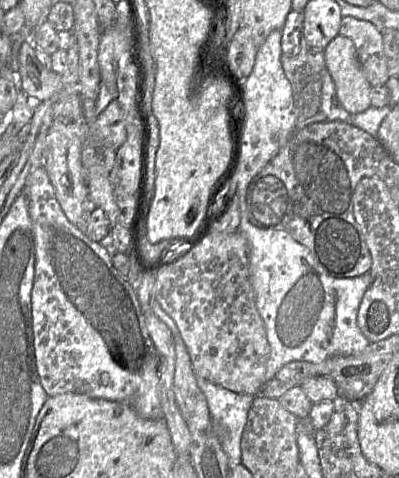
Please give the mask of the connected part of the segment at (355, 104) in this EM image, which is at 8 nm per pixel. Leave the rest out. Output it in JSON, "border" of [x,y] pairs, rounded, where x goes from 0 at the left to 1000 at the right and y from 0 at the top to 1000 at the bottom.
{"border":[[[845,73],[815,100],[812,121],[845,205],[865,230],[890,241],[922,228],[930,178],[907,146],[885,86]]]}

